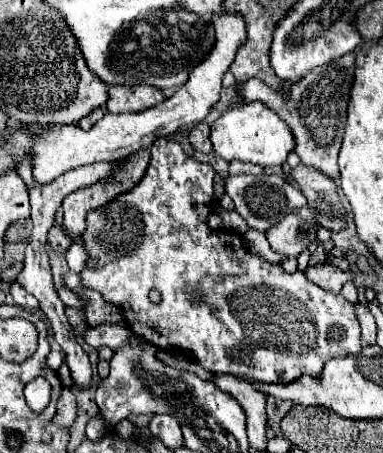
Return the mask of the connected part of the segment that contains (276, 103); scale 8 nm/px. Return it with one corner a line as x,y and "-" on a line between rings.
347,53
327,65
313,69
307,77
297,81
291,87
271,89
259,79
249,79
243,83
243,101
261,101
269,109
273,109
293,131
295,135
295,153
299,155
303,165
309,165
323,175
335,179
339,177
337,153
343,139
343,129
347,123
347,105
351,97
351,85
355,79
355,53

